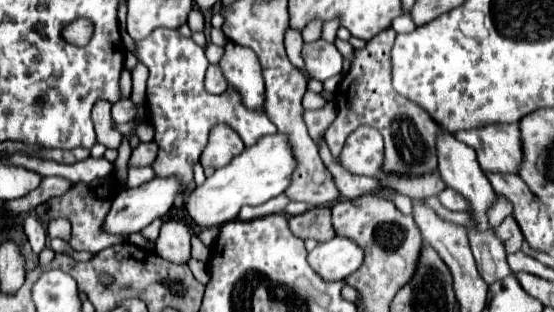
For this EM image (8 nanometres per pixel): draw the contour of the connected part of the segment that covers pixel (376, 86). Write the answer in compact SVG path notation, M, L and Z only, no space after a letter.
M386 29L380 31L374 39L366 43L364 49L356 49L348 73L342 77L334 91L334 101L338 107L338 117L328 127L324 139L334 157L340 155L346 137L356 131L360 125L370 125L380 131L386 149L384 169L394 173L408 173L408 175L422 175L432 173L438 167L436 155L436 133L438 123L418 107L418 103L410 103L410 99L398 95L392 87L390 77L390 49L394 45L396 31Z

